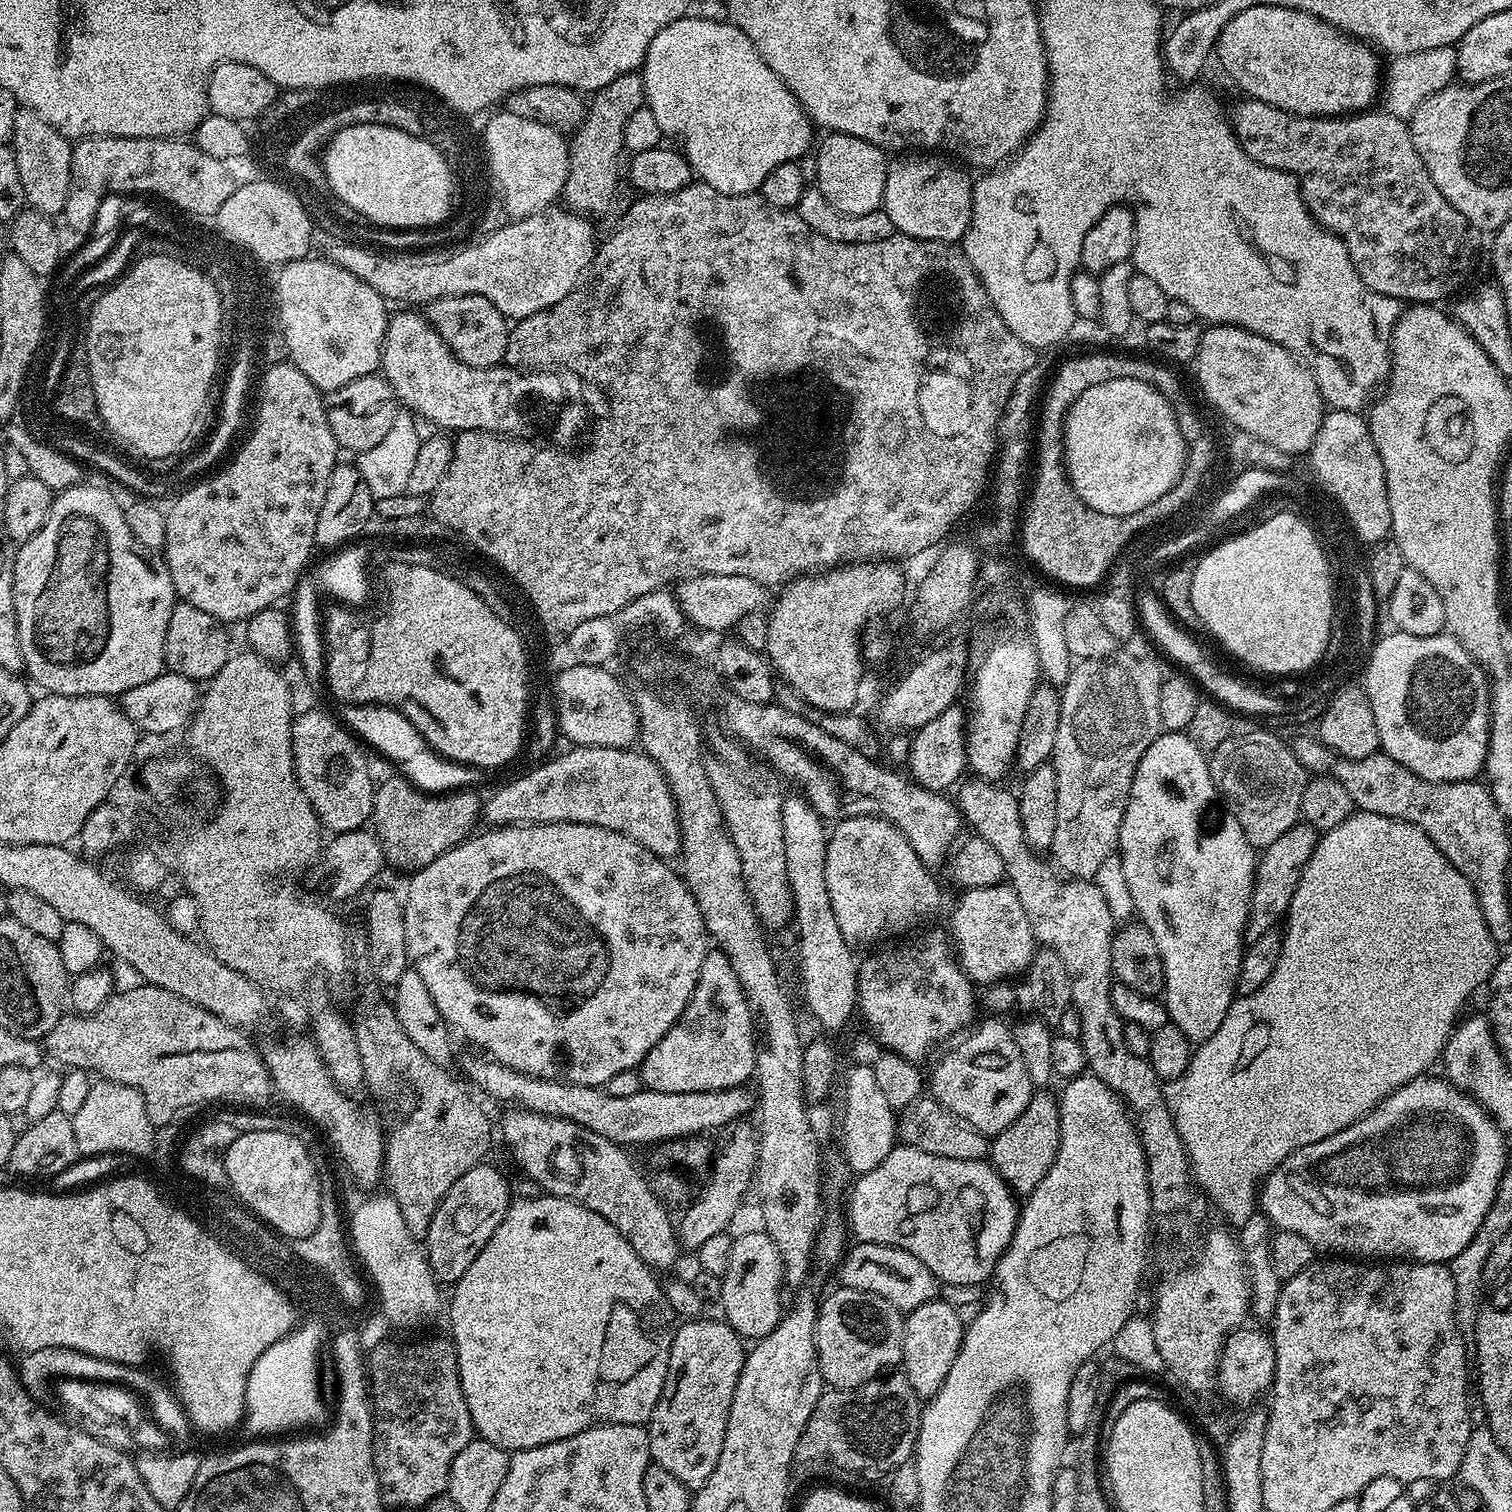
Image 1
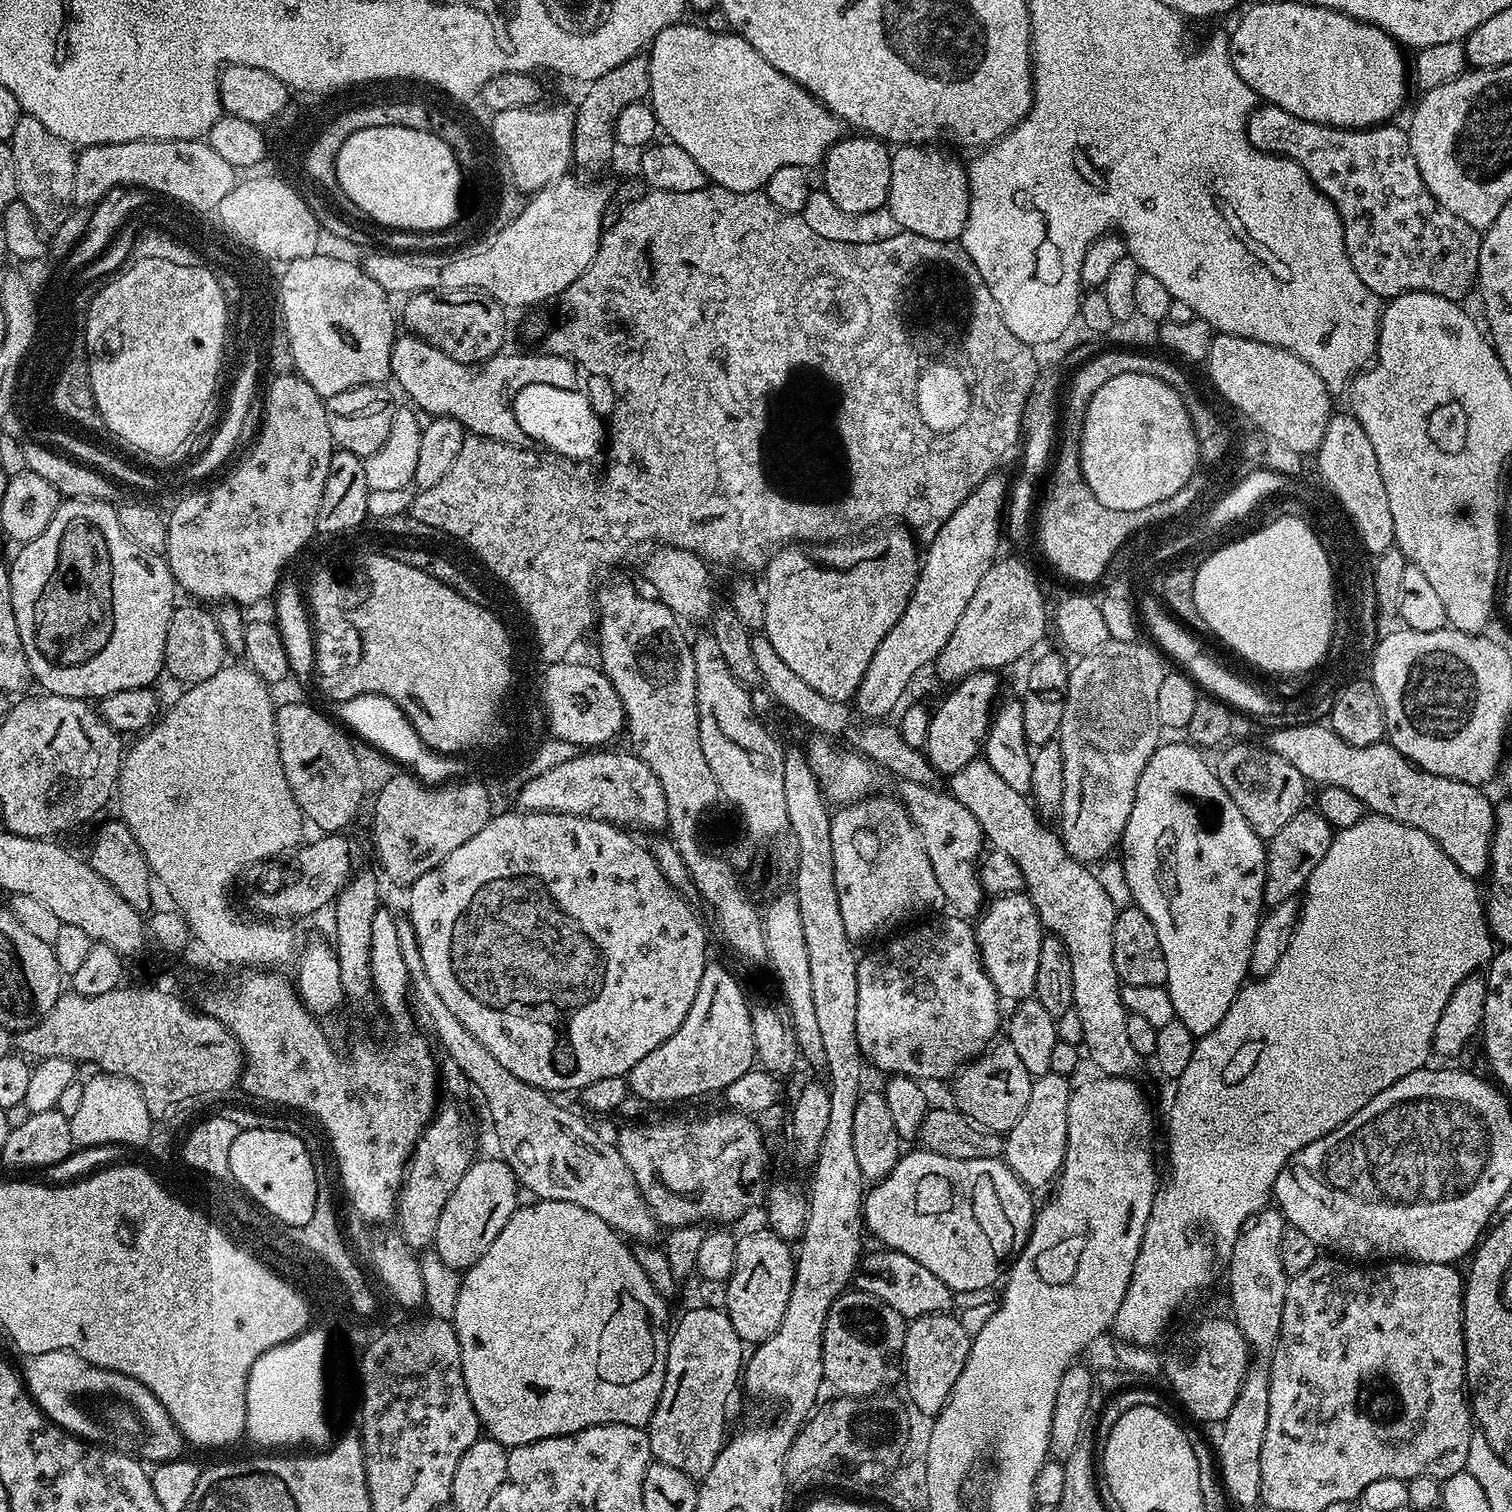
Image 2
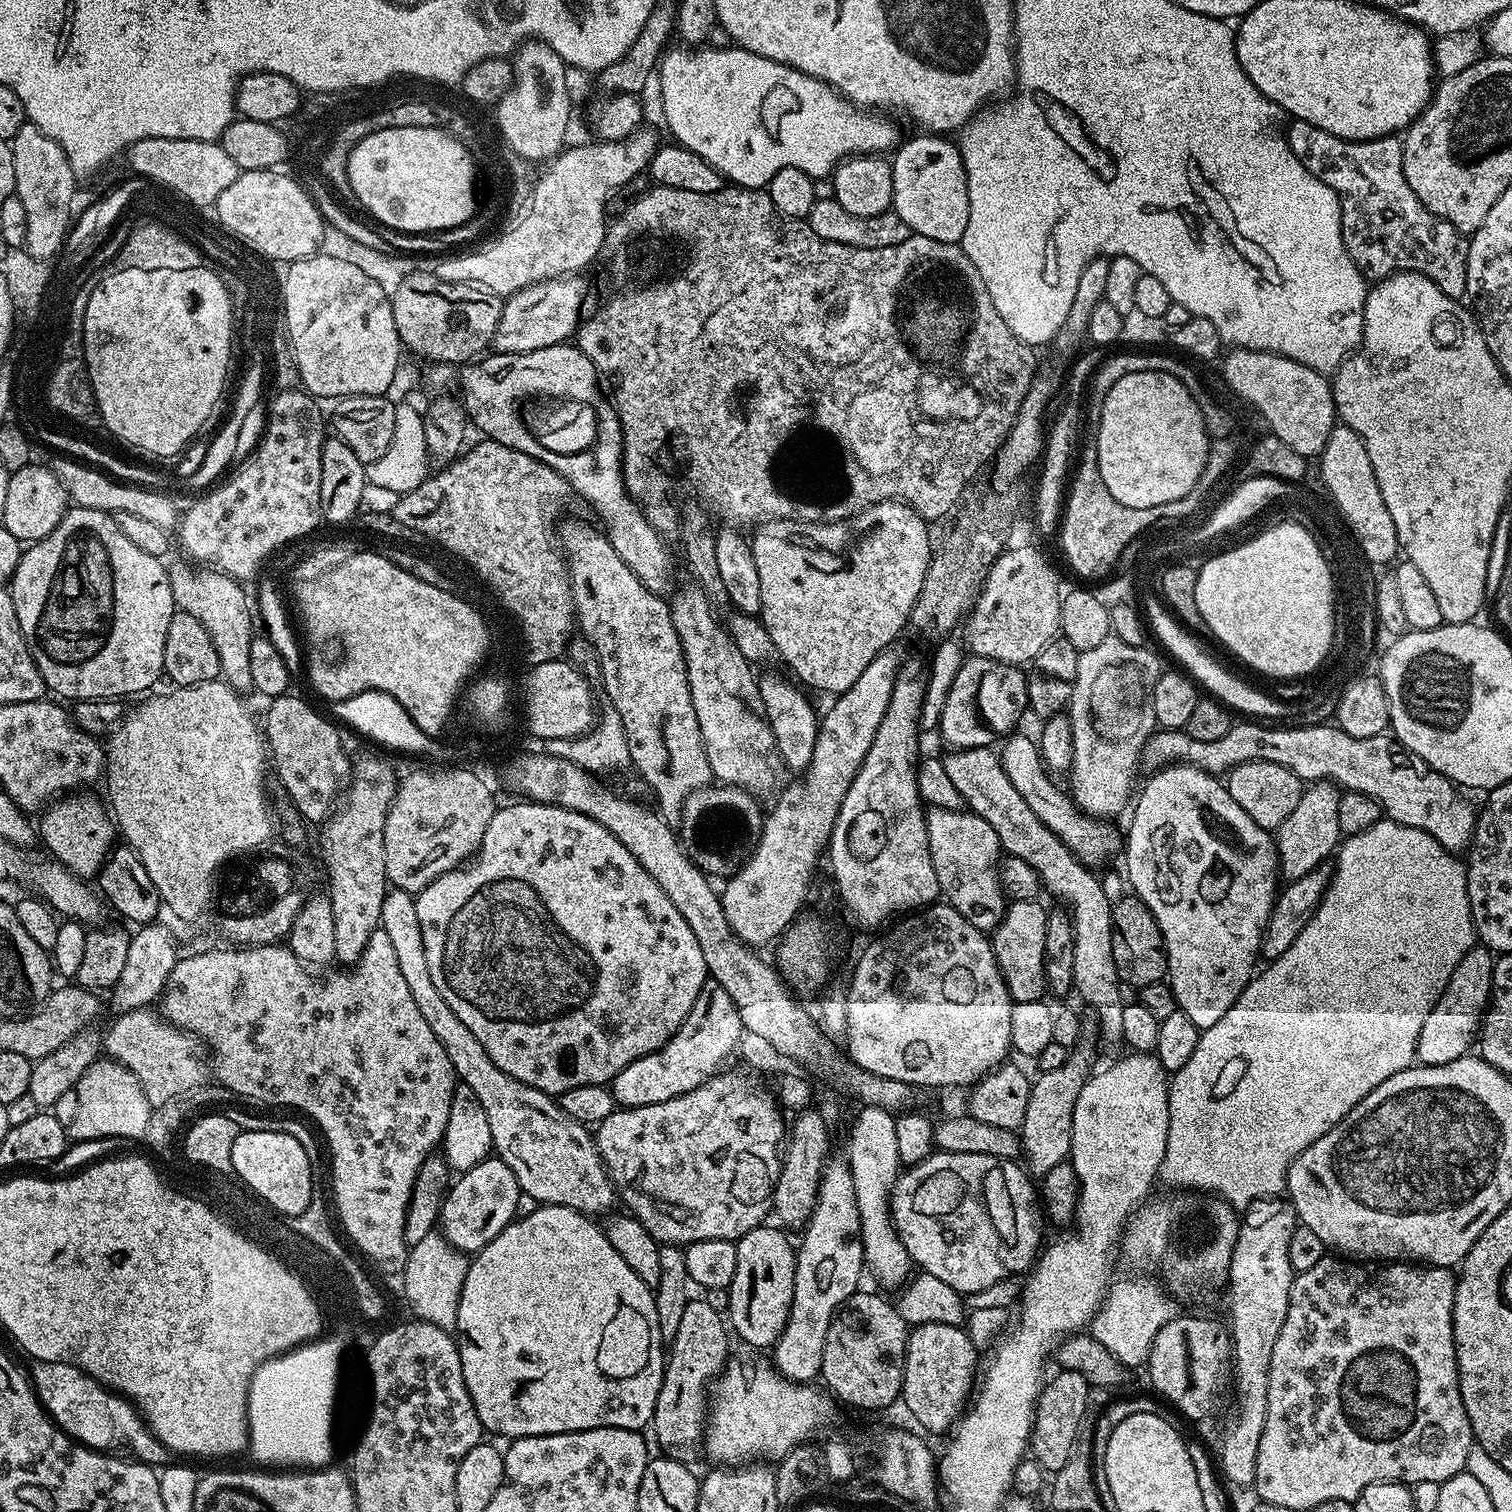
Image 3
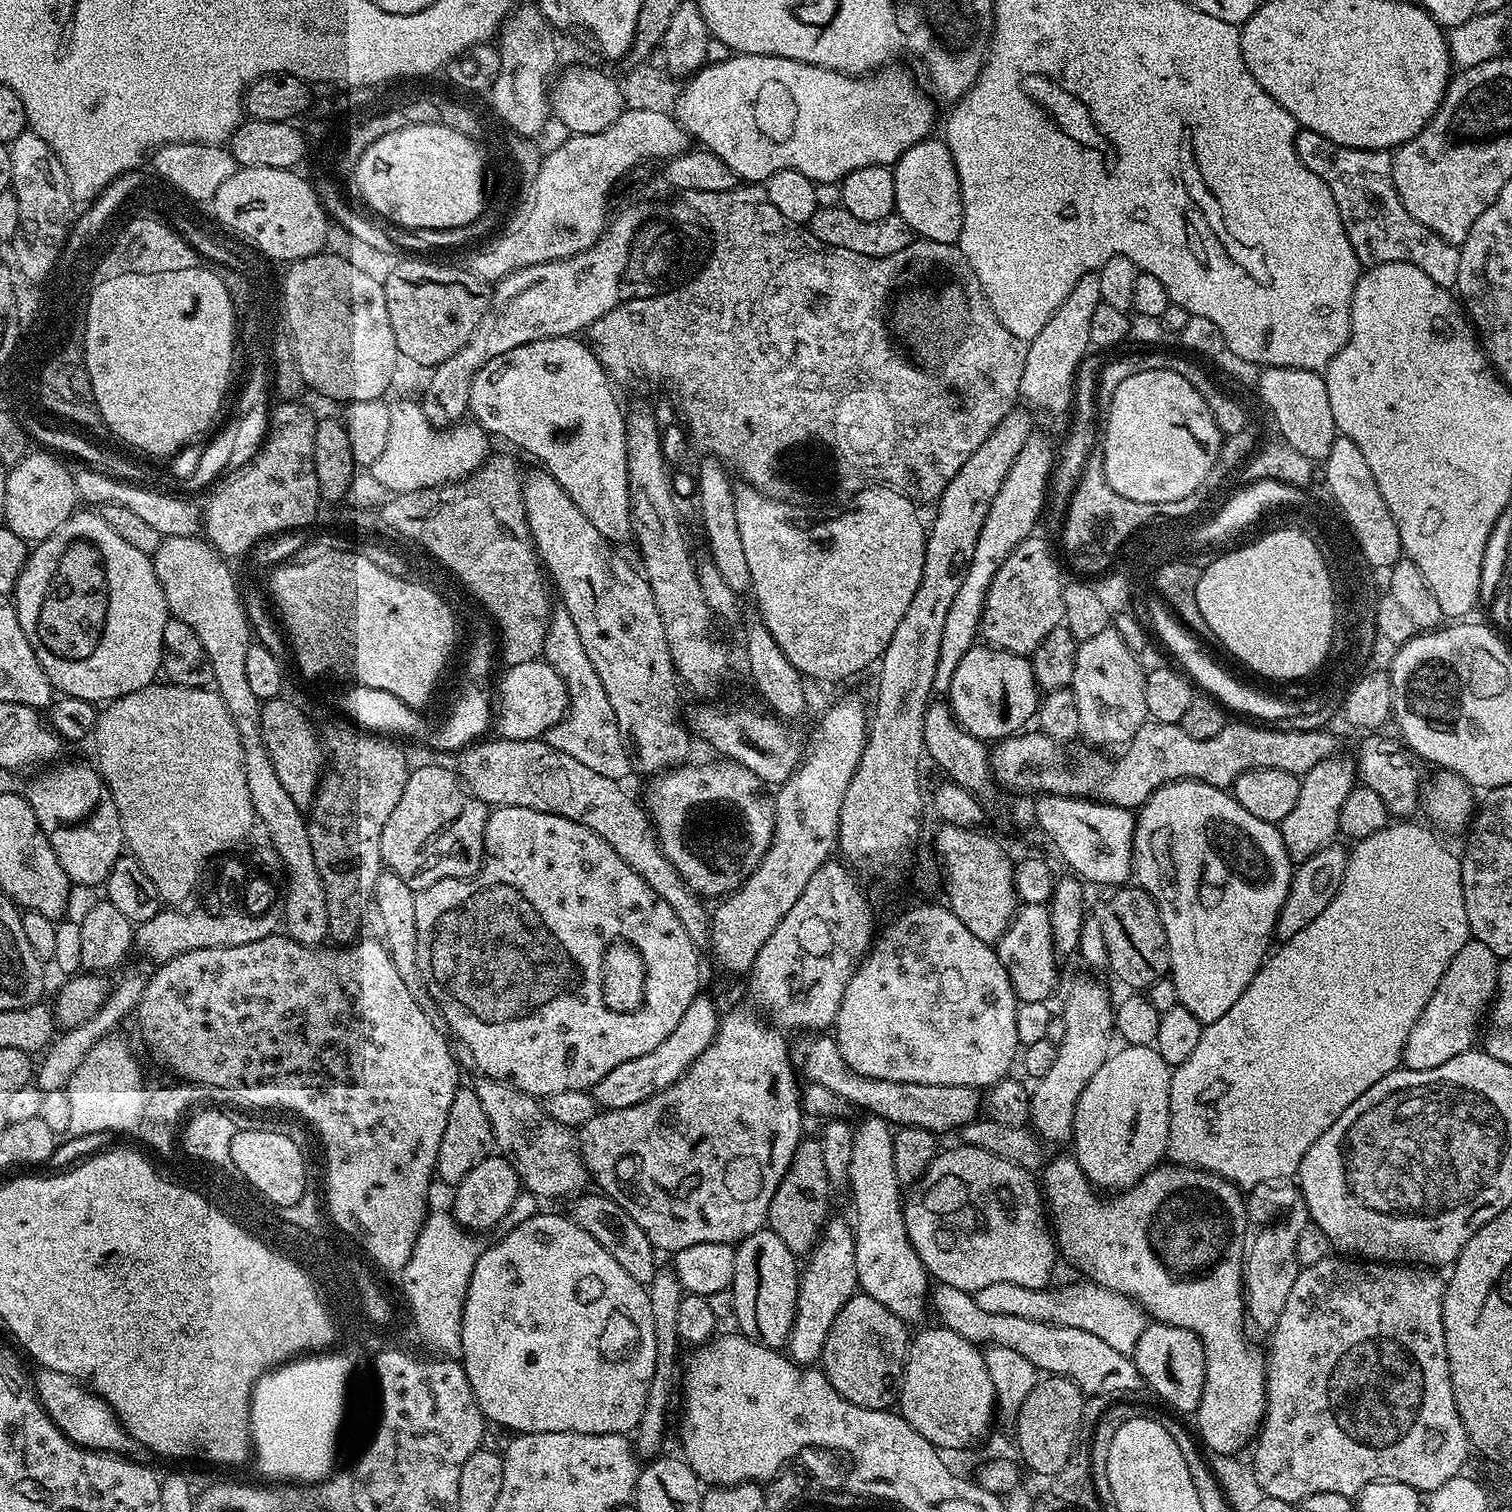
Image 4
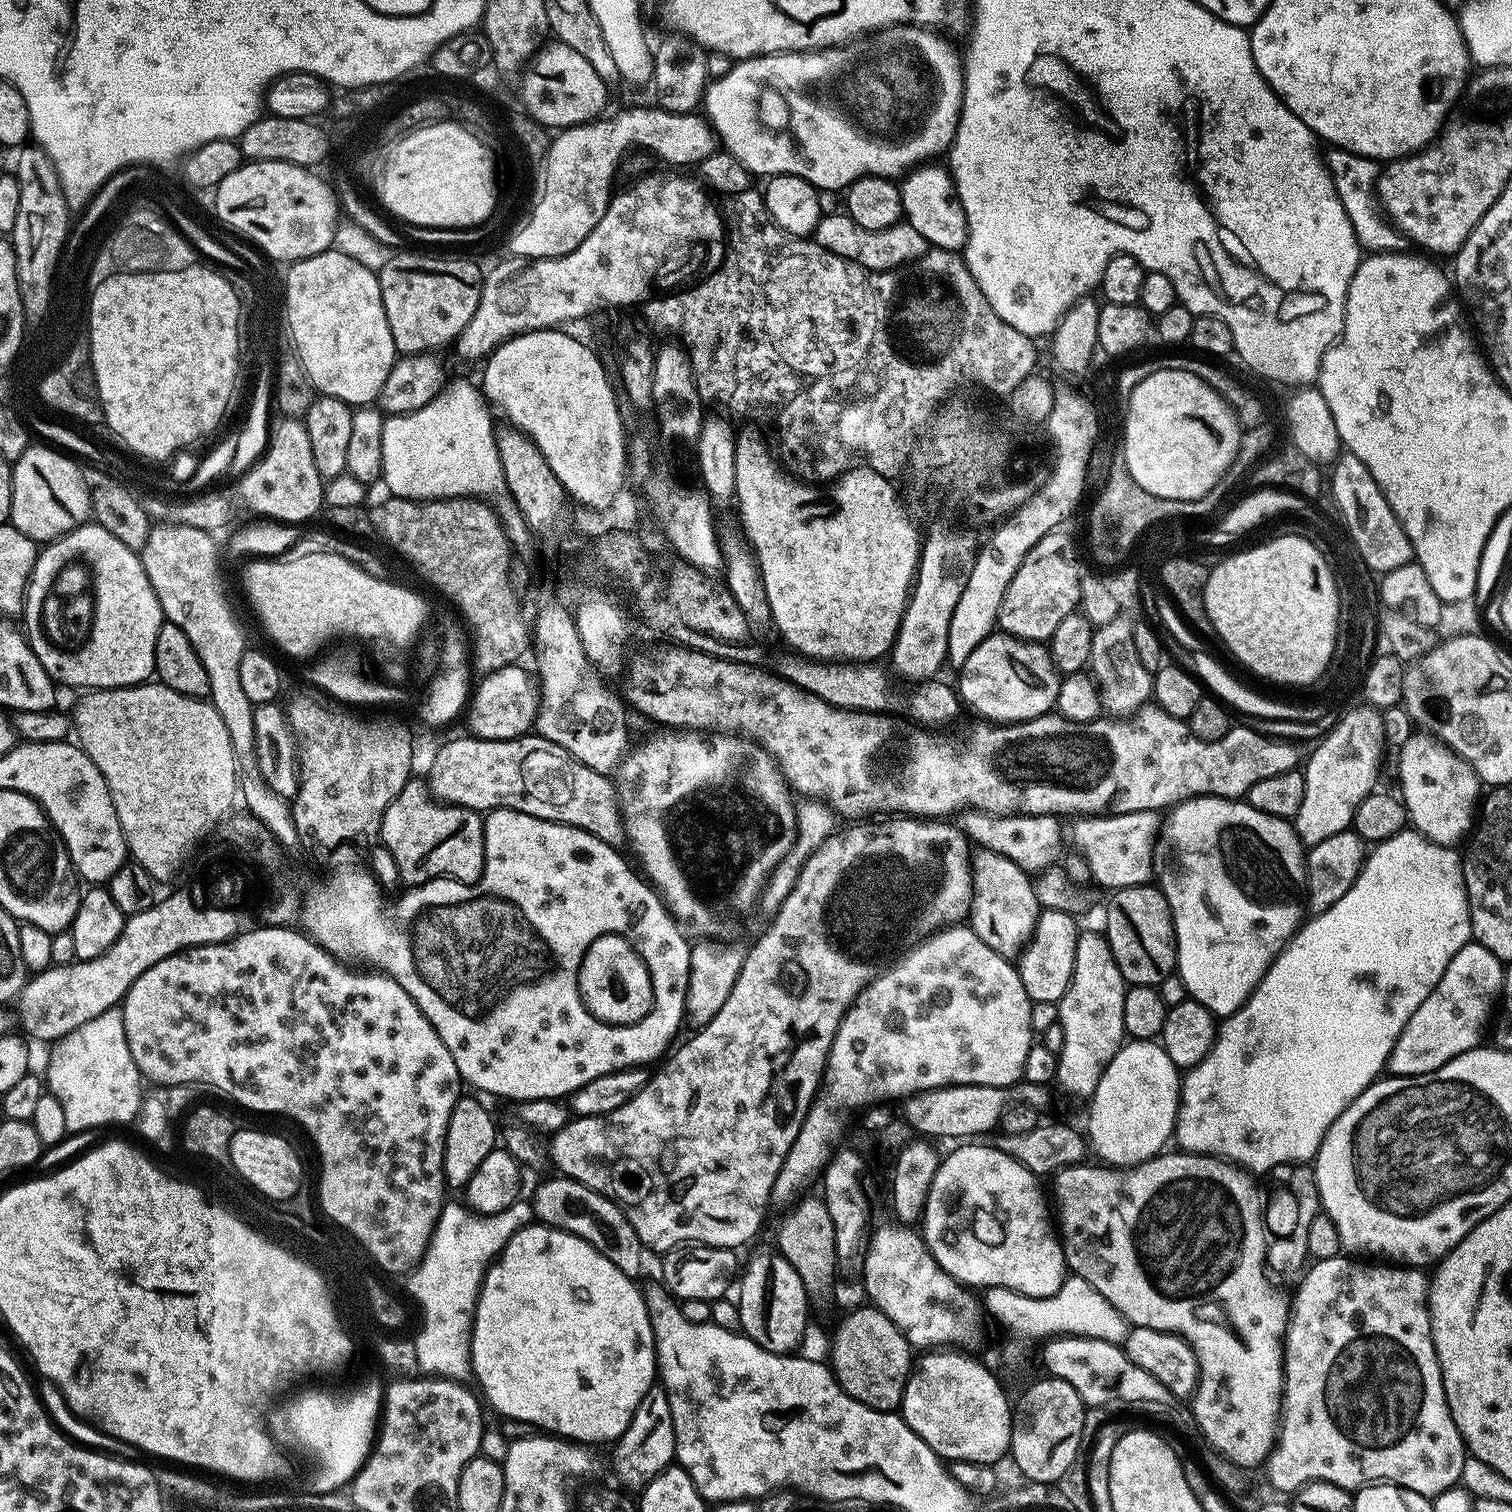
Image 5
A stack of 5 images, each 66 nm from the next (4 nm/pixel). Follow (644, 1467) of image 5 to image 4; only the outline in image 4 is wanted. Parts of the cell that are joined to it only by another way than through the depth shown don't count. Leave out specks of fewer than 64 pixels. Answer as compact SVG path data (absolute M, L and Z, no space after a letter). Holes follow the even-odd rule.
M670 1266L657 1267L654 1278L646 1287L650 1298L650 1314L654 1314L656 1369L640 1424L634 1429L634 1447L639 1455L652 1456L661 1451L660 1443L664 1440L664 1427L668 1424L668 1403L672 1400L672 1391L675 1388L677 1391L678 1388L676 1354L682 1346L682 1339L678 1330L678 1306L682 1303L685 1291L678 1282L678 1274Z

